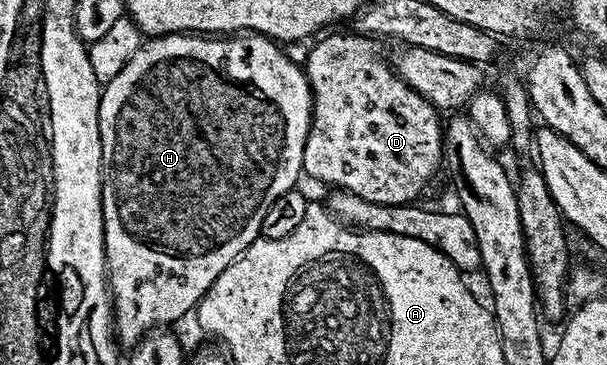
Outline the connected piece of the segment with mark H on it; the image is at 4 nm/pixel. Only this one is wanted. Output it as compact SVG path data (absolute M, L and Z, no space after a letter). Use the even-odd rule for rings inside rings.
M258 32L247 34L228 34L223 38L209 38L204 34L169 34L167 36L154 36L143 41L141 47L122 66L121 70L112 80L103 85L100 93L100 109L98 110L98 126L100 127L100 213L104 219L104 262L106 265L106 279L112 298L114 313L114 335L121 345L135 346L142 337L153 331L157 326L168 326L171 320L179 318L183 312L191 313L199 304L208 288L226 270L226 266L240 257L258 239L264 223L264 210L274 197L297 187L296 179L301 179L304 166L304 143L308 137L308 127L312 124L312 88L308 85L308 77L299 63L295 64L286 53L280 52L281 45L268 36L261 36Z

